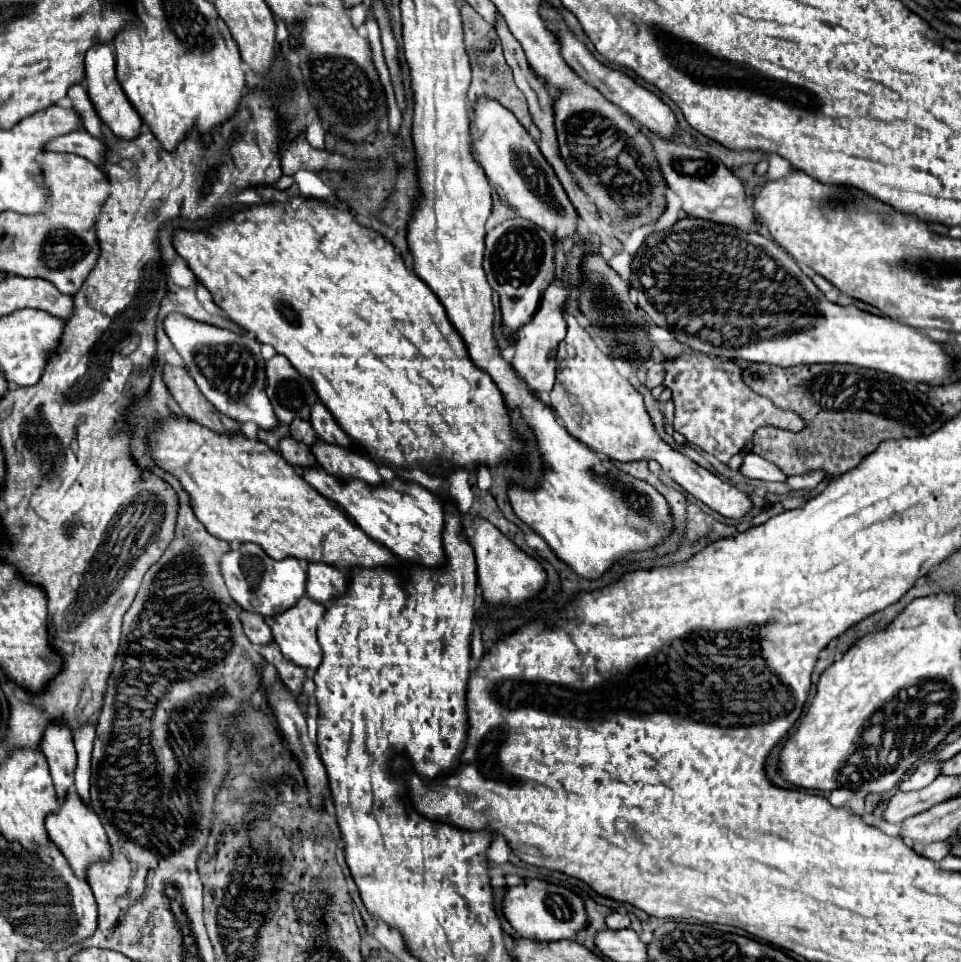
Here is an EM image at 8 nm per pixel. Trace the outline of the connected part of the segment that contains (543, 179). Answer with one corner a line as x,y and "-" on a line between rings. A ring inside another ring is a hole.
480,99
476,109
474,109
474,125
478,131
478,137
472,141
472,153
476,155
478,163
482,163
488,179
496,185
498,195
502,201
508,201
508,205
516,211
518,217
542,227
546,233
552,233
556,241
562,241
566,237
574,237
578,231
578,211
572,205
572,201
568,199
562,183
558,181
552,165
546,161
546,157
540,153
538,145
534,143
534,139
530,137
530,133
520,125
520,121
514,117
512,111
508,111
506,107
502,107
498,101
494,99

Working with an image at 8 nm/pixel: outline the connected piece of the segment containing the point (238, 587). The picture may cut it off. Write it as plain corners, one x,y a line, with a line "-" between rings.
250,543
234,545
230,553
222,555
220,567
232,599
244,611
260,613
264,617
274,617
294,607
294,603
298,603
298,599
306,595
306,569
300,565
300,561
292,557
274,561
258,545

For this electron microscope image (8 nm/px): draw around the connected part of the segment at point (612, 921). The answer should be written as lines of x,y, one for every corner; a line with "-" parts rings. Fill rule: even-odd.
612,911
606,917
606,925
608,925
608,929
614,929
614,931
626,929
626,927
630,927
630,917
624,911

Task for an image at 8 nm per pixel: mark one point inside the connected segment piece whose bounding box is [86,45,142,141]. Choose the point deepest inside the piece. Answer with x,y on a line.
112,106

